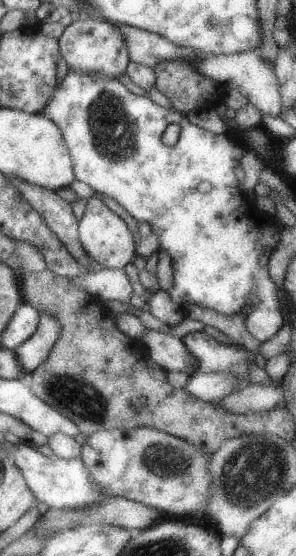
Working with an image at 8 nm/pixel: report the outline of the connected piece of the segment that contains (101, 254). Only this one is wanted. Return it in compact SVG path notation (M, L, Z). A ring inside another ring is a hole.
M99 198L86 200L83 216L78 220L78 238L83 252L97 262L102 269L122 269L126 264L132 263L136 256L133 252L135 246L131 232L126 228L125 222L114 214Z

